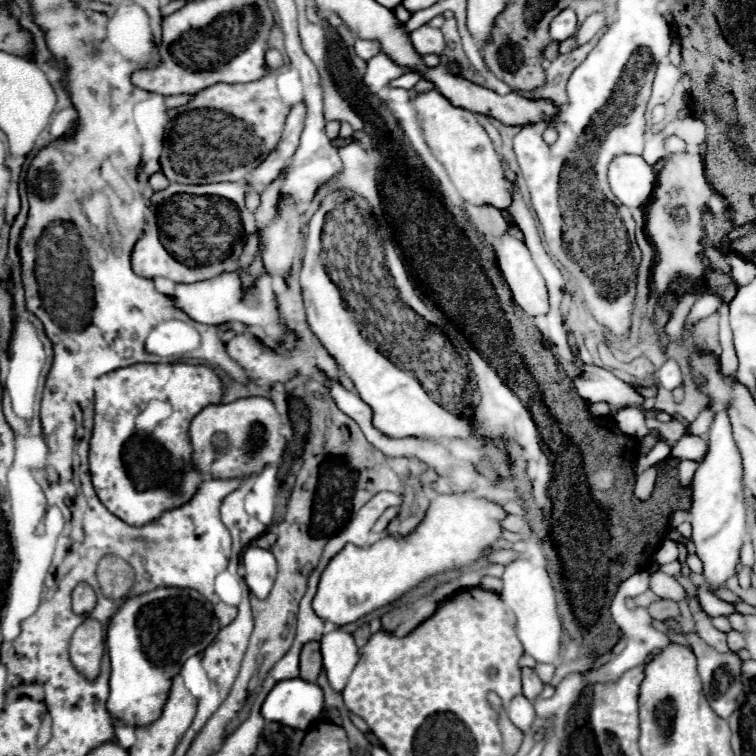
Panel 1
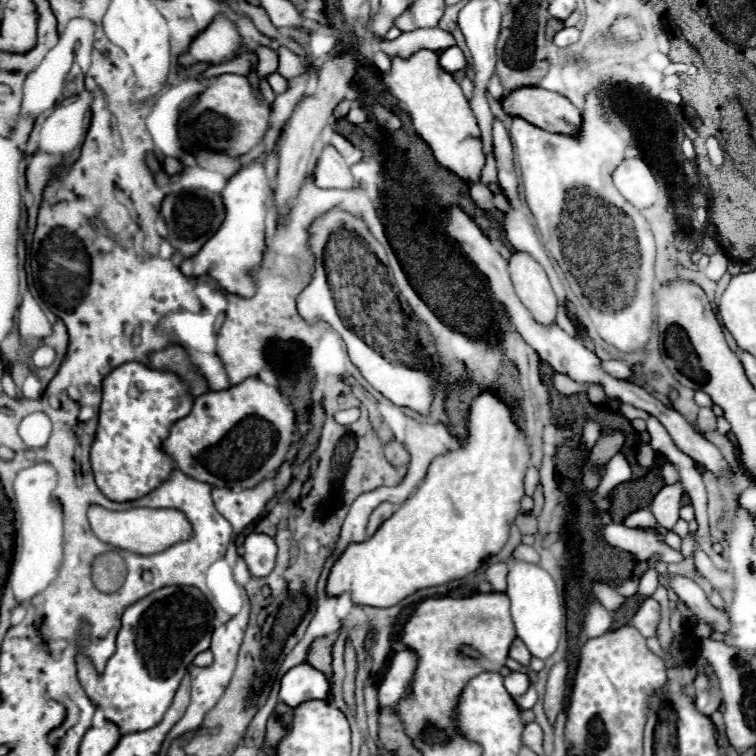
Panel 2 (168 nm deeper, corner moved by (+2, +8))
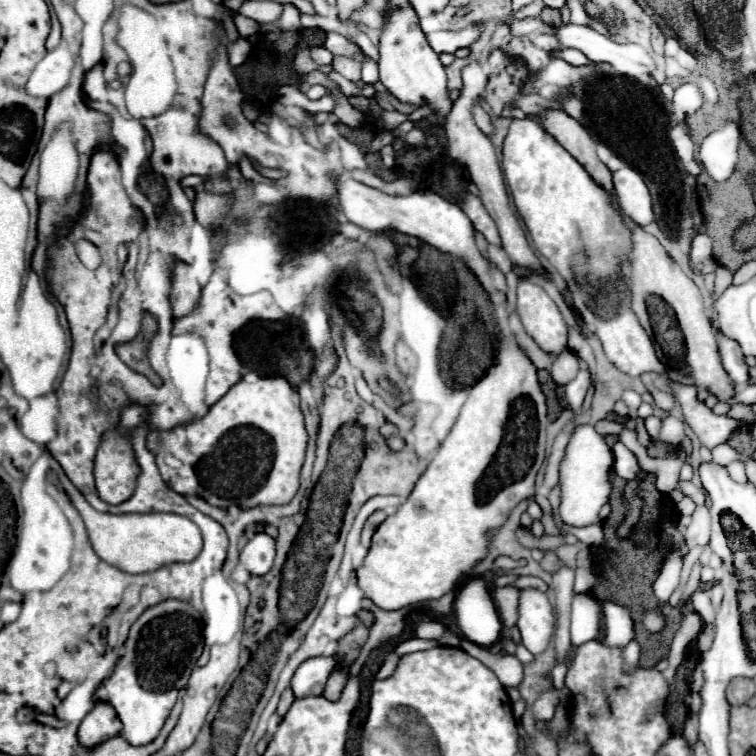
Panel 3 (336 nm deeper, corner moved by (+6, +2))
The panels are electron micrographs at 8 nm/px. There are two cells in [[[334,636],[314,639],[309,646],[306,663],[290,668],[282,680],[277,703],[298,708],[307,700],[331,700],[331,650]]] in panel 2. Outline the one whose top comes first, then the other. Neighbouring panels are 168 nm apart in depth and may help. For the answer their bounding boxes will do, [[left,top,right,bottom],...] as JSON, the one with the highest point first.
[[306,636,334,677],[277,663,330,709]]

